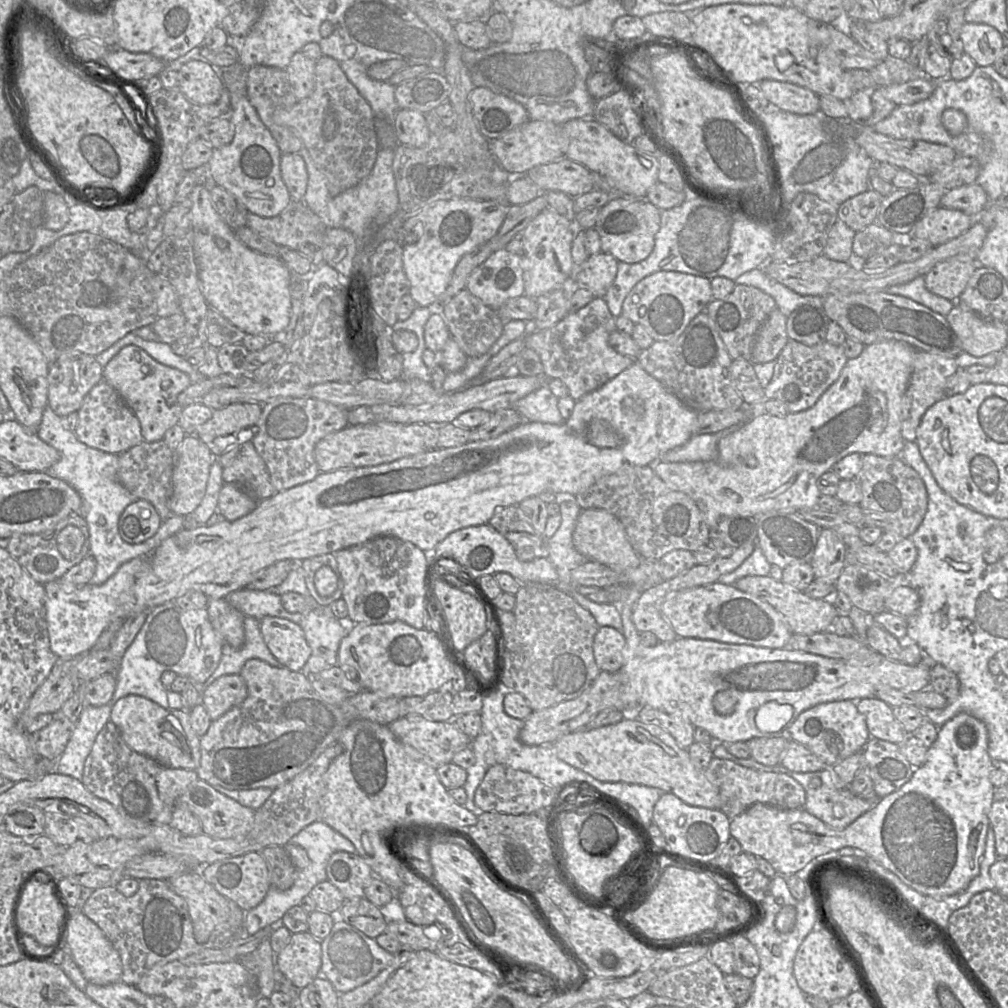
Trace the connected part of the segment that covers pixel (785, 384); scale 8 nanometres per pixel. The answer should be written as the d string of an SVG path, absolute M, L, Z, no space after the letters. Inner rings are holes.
M789 340L776 359L772 379L764 388L765 399L781 401L789 413L807 410L838 379L847 361L843 345L834 345L825 340L808 346Z

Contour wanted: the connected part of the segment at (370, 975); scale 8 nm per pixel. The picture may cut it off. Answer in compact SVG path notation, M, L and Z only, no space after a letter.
M336 916L336 921L328 936L321 942L321 975L330 981L334 989L341 995L347 993L376 977L393 960L394 954L381 948L375 939L366 936L364 933L352 925L340 920Z

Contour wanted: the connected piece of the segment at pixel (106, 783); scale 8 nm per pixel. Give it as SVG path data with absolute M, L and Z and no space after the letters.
M109 721L99 732L85 760L82 783L95 796L112 804L137 827L169 825L178 798L198 779L194 770L173 769L132 750Z

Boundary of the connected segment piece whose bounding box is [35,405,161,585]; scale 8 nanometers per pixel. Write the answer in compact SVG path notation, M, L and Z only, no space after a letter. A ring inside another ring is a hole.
M49 405L44 408L41 423L35 432L39 438L41 438L50 446L54 447L60 454L59 460L45 472L52 477L64 480L65 482L70 484L82 498L81 515L88 525L90 542L89 554L91 554L96 560L96 570L93 577L89 581L90 584L103 584L117 571L117 569L123 563L133 558L147 554L161 544L159 540L153 541L153 537L139 544L130 544L125 542L119 535L119 517L124 509L129 504L137 500L137 498L133 496L118 480L118 455L91 448L86 444L80 442L76 437L75 432L69 430L66 417L60 417L59 415L57 415ZM108 532L113 533L113 539L111 542L108 542L107 540Z

